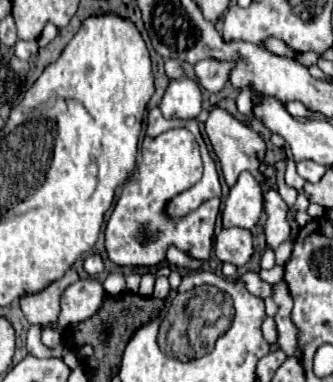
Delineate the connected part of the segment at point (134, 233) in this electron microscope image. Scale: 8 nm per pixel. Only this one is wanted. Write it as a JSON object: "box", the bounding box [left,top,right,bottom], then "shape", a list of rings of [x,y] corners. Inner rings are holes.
{"box":[106,128,218,266],"shape":[[[186,128],[168,130],[156,138],[144,138],[142,142],[142,164],[134,170],[130,180],[124,184],[122,194],[110,214],[110,220],[106,224],[106,254],[108,258],[118,266],[158,266],[166,262],[166,250],[170,246],[176,246],[180,250],[190,252],[198,260],[208,260],[212,252],[212,236],[214,236],[214,222],[218,216],[218,208],[196,208],[194,212],[188,212],[182,218],[170,218],[166,214],[168,202],[178,196],[180,192],[192,188],[202,178],[202,158],[196,144],[196,138]]]}

